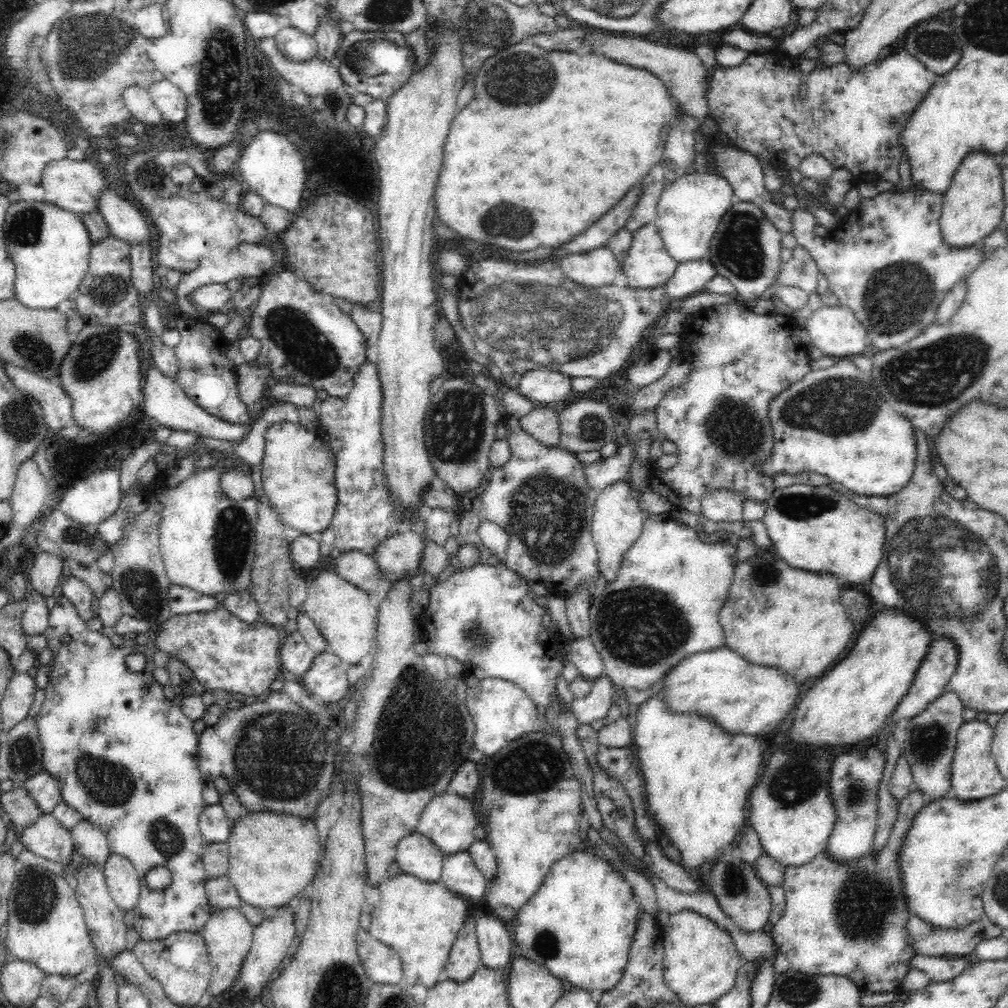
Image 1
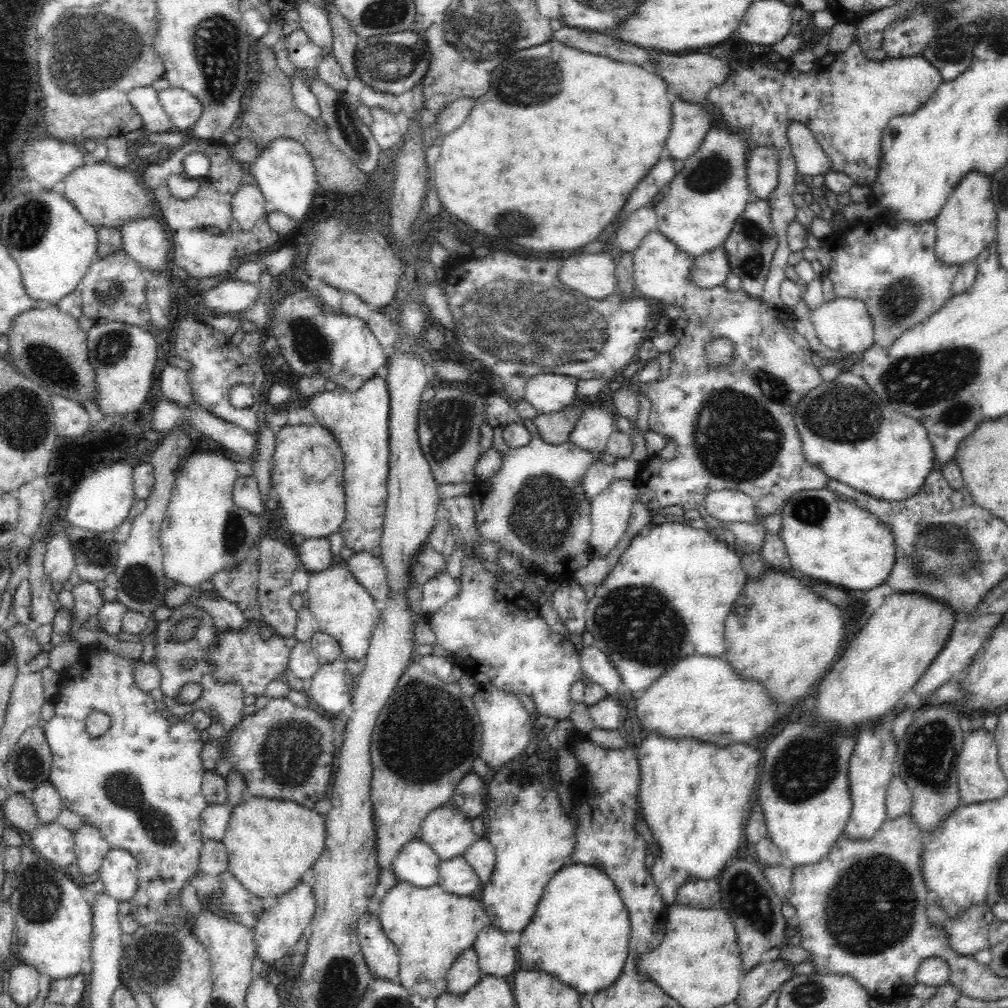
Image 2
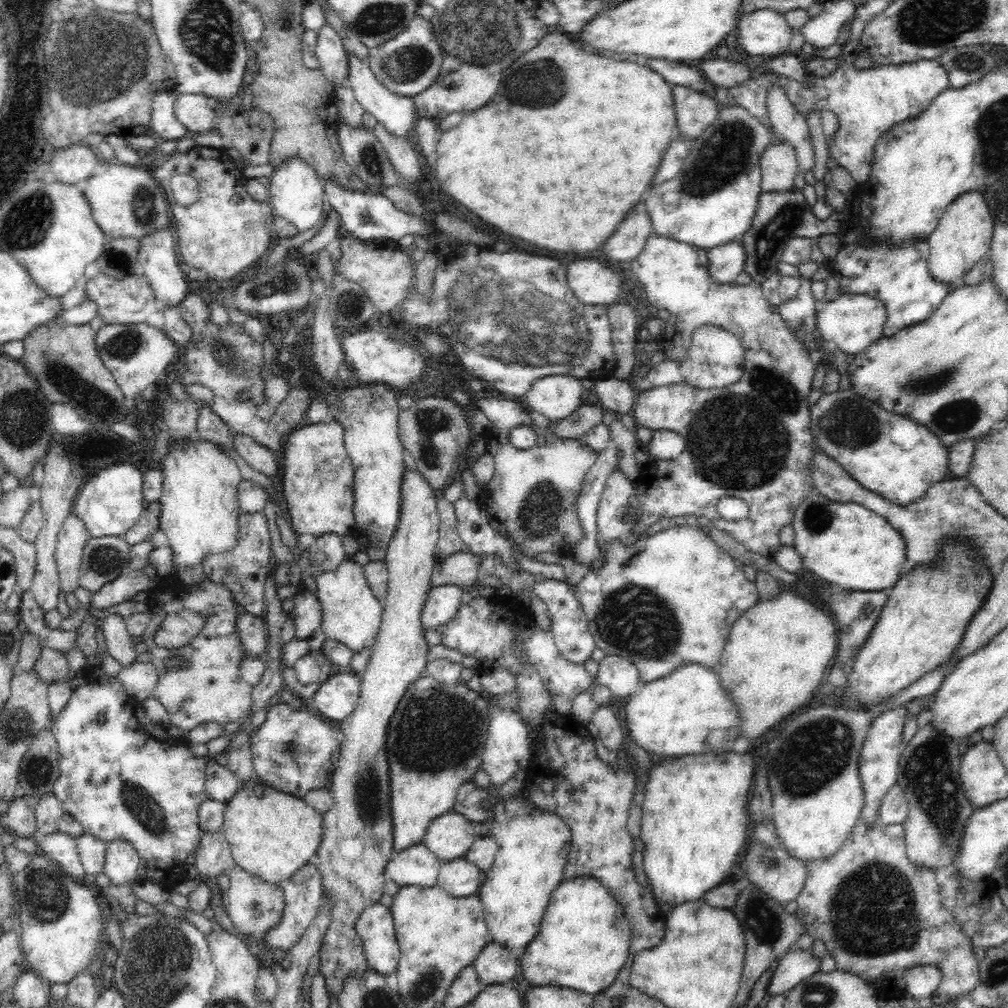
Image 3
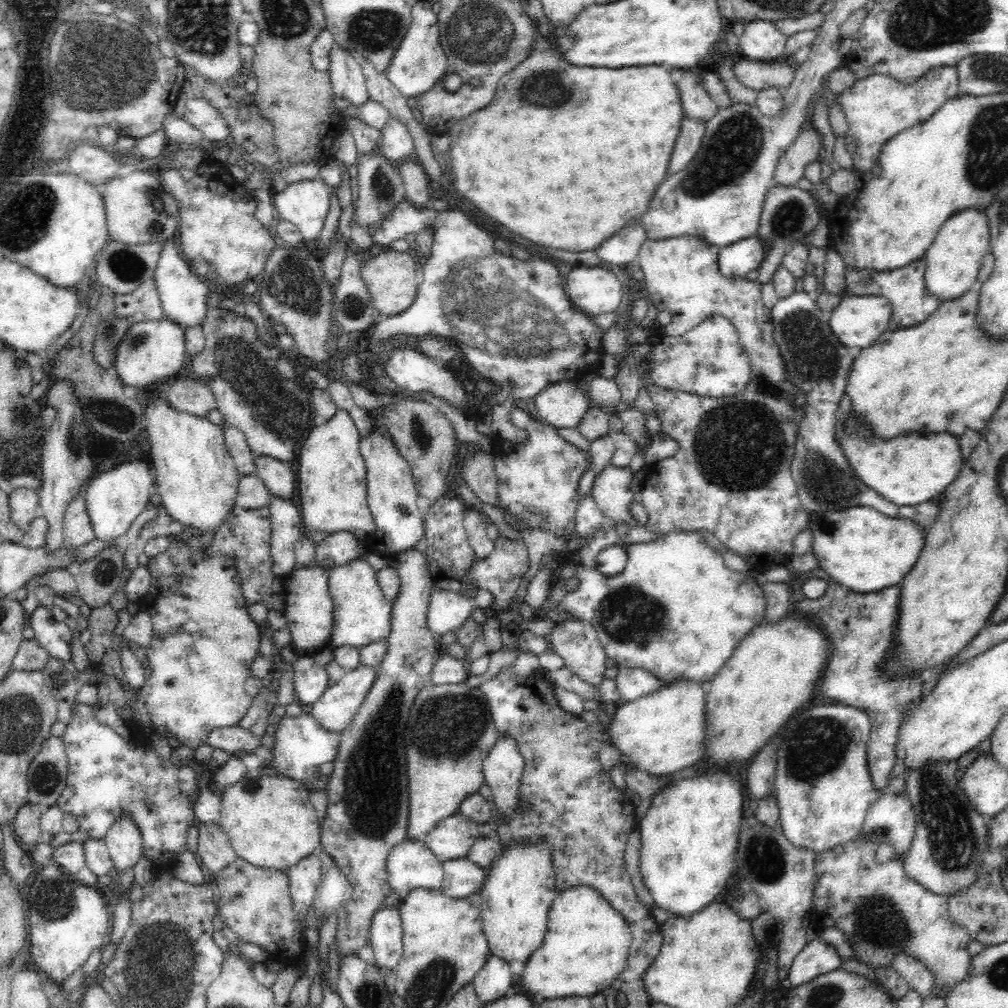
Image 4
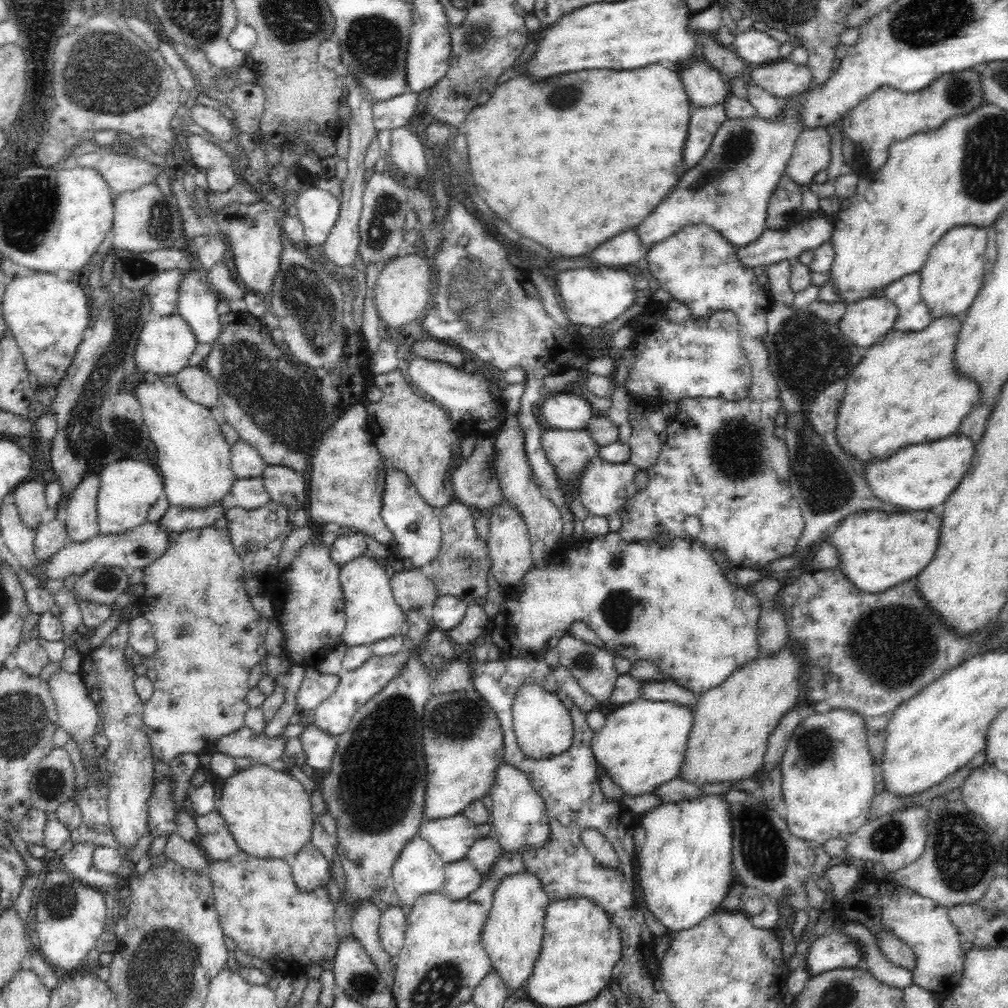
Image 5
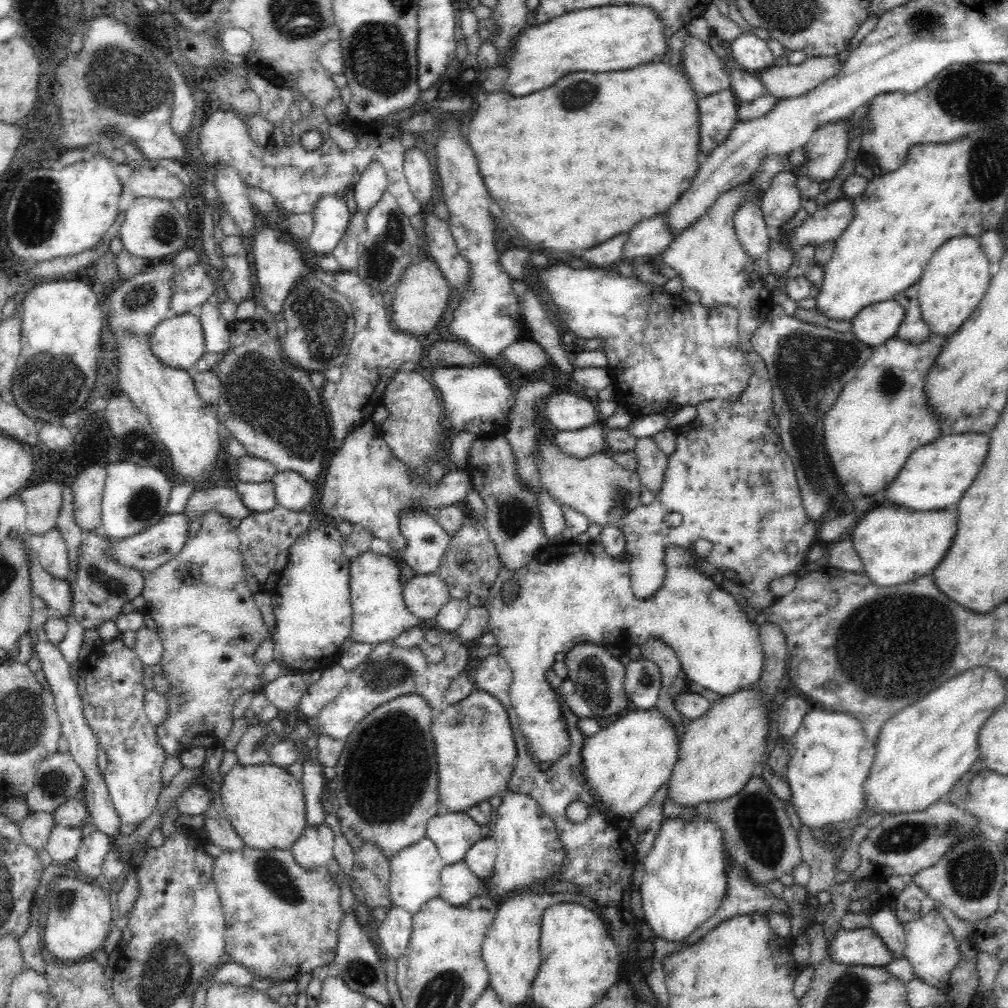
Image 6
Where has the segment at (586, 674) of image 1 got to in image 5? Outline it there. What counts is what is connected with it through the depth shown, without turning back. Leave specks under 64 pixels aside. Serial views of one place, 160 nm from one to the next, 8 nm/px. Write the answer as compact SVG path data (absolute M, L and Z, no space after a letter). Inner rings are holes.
M642 680L640 684L640 698L642 699L668 700L676 704L692 706L694 709L698 697L698 694L670 680Z

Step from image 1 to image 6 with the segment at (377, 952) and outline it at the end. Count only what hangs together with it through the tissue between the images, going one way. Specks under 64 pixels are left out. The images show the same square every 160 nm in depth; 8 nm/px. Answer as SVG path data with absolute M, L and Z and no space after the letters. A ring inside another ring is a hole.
M388 908L386 918L379 923L378 931L385 953L397 960L406 950L411 934L412 915L404 908Z

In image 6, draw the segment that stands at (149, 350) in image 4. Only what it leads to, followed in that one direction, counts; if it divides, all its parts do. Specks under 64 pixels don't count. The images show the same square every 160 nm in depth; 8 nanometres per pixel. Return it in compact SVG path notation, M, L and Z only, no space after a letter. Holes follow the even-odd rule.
M196 312L169 315L148 337L152 355L169 368L192 372L195 363L205 354Z

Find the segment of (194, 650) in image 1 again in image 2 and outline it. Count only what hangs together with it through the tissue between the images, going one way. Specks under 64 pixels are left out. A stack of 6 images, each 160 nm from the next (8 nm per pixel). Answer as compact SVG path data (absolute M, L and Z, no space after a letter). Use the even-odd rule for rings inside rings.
M247 620L246 625L241 630L220 631L217 627L217 638L206 646L204 657L210 667L210 675L216 681L238 683L245 695L264 695L268 683L283 677L285 670L288 670L288 654L297 640L294 637L286 639L268 631L259 620Z

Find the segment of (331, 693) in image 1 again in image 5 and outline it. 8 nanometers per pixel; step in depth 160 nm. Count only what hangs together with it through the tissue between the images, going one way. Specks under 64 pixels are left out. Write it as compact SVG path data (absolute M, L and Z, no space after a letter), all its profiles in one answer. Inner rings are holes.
M404 649L393 655L372 655L358 668L349 671L342 669L338 674L340 680L336 686L336 690L313 709L313 724L335 738L342 734L348 728L354 712L364 703L368 702L376 692L380 692L380 688L384 688L384 684L388 684L389 680L392 680L392 676L396 676L396 672L400 672L400 668L402 668L402 664L404 664L406 658L408 658L408 649Z

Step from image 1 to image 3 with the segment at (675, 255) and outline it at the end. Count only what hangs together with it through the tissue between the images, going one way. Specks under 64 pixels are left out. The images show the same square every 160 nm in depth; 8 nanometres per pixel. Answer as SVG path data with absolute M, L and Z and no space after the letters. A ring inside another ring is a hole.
M734 105L720 107L718 118L699 137L689 149L680 172L674 178L650 188L652 190L648 192L650 198L644 200L643 208L650 215L656 234L691 244L696 248L711 249L721 244L738 241L750 228L758 198L762 193L760 189L762 175L760 175L758 160L762 152L779 139L748 111Z

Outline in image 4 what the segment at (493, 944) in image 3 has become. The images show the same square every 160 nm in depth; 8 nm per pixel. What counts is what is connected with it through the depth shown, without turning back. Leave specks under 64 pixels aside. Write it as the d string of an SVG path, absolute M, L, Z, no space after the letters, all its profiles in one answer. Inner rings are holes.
M490 954L482 969L474 976L473 983L481 1003L498 1000L512 986L510 966L504 959Z

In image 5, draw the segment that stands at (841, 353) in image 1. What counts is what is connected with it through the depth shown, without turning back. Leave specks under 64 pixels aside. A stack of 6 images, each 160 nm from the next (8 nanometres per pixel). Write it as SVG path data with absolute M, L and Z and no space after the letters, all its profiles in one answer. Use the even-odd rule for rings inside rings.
M874 296L847 304L836 325L853 344L868 348L893 329L896 316L897 308L892 301Z

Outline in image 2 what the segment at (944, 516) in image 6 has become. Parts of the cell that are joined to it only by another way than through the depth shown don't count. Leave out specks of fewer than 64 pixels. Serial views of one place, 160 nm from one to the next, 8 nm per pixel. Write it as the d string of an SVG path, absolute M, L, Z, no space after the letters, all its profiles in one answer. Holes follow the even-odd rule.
M827 487L816 490L804 490L792 493L784 500L784 506L780 508L780 528L776 534L784 547L786 555L790 559L791 571L806 576L813 581L823 582L828 586L846 586L850 590L862 590L862 592L880 586L894 564L894 538L888 525L884 524L869 510L860 508L852 502L842 500Z

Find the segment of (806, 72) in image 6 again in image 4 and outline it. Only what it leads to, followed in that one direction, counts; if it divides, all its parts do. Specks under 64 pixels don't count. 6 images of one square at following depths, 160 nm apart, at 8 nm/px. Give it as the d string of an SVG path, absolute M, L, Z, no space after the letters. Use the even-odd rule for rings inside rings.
M738 57L732 66L732 75L744 86L754 90L764 90L768 86L785 89L794 78L795 68L783 63L764 63Z

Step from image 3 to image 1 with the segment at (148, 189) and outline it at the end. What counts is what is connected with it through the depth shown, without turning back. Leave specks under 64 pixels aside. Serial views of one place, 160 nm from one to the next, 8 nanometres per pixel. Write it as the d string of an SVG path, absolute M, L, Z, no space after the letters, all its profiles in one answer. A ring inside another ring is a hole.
M50 160L40 174L40 186L44 189L42 202L56 205L64 210L78 214L88 214L90 210L96 210L96 198L98 194L108 189L102 173L98 168L85 160Z

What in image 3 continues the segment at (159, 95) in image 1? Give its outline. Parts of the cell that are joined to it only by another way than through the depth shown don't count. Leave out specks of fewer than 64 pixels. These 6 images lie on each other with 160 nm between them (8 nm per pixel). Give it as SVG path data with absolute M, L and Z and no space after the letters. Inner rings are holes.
M177 93L174 115L190 133L210 132L216 123L215 109L201 94Z

